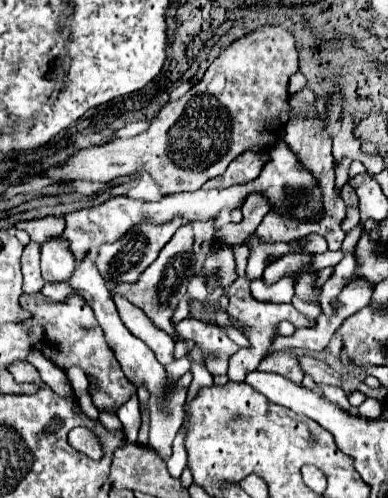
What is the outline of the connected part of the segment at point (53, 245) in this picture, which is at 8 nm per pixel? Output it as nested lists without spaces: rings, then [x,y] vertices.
[[[53,236],[41,244],[41,272],[45,282],[57,282],[69,278],[75,268],[73,252],[63,236]]]

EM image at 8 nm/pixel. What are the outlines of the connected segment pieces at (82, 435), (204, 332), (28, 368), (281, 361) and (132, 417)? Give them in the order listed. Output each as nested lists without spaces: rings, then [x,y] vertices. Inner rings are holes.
[[[73,428],[71,432],[69,432],[69,444],[75,448],[75,450],[79,450],[79,452],[83,452],[83,454],[87,454],[89,458],[93,458],[93,460],[97,460],[97,458],[101,458],[101,446],[99,446],[99,440],[91,434],[91,430],[87,430],[87,428]]]
[[[195,318],[181,320],[175,326],[175,330],[182,338],[193,340],[204,354],[215,356],[215,358],[207,356],[206,362],[206,367],[213,376],[227,374],[229,358],[239,350],[239,346],[229,339],[225,330],[221,330],[213,324],[199,322]]]
[[[17,362],[17,366],[13,366],[13,376],[17,382],[41,382],[37,370],[29,362]]]
[[[279,350],[279,352],[273,352],[273,354],[265,356],[259,364],[259,370],[281,374],[281,376],[293,380],[293,382],[303,380],[303,370],[299,366],[299,360],[289,350]]]
[[[131,398],[117,410],[117,418],[123,422],[123,430],[127,434],[129,442],[137,442],[139,428],[141,426],[141,412],[137,398]]]

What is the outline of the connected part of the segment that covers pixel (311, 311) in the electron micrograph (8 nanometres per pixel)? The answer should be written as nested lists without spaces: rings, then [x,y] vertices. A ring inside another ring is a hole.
[[[297,296],[293,297],[292,305],[303,315],[307,316],[310,320],[315,320],[321,314],[322,309],[318,300],[313,302],[309,302],[306,300],[301,300],[301,298],[297,298]]]

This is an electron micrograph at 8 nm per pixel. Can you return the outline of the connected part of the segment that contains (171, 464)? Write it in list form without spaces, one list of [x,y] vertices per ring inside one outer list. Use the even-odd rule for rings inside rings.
[[[183,424],[173,441],[172,455],[166,463],[167,470],[173,478],[180,478],[187,464],[187,451],[184,444],[186,434],[187,428]]]

